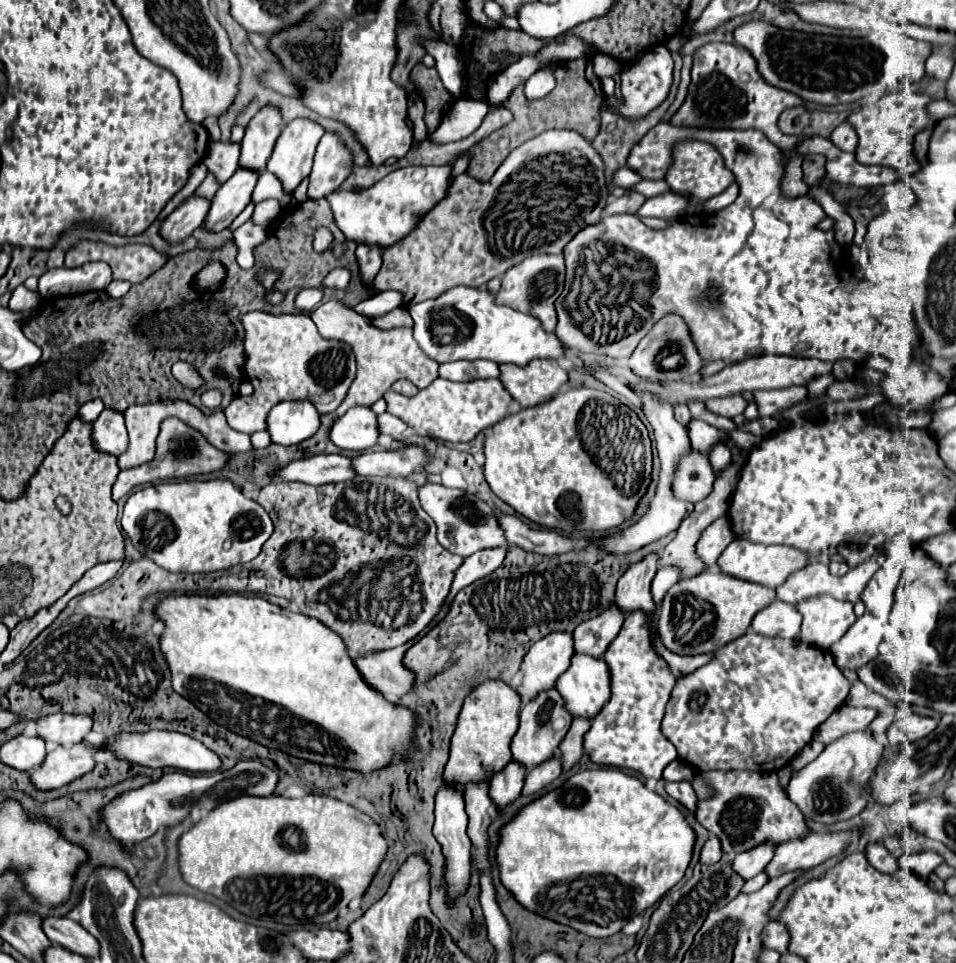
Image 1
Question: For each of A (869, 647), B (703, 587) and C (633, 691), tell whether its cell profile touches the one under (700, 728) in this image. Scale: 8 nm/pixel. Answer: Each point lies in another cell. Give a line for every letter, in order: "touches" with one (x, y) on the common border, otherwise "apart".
A: touches (833, 660)
B: touches (732, 640)
C: touches (661, 721)

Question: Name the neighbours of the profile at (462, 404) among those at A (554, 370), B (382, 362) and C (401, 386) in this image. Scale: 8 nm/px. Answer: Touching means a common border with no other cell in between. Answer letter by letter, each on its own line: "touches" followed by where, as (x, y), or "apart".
A: touches (505, 388)
B: touches (429, 383)
C: touches (403, 393)

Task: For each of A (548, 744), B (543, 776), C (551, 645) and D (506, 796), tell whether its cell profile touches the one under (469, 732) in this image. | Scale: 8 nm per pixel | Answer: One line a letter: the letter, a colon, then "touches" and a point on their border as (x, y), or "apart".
A: touches (514, 732)
B: apart
C: touches (519, 696)
D: touches (500, 770)

